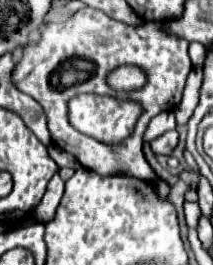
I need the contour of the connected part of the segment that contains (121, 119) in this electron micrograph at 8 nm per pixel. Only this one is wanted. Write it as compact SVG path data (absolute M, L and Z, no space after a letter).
M88 93L88 95L78 95L70 101L70 123L78 131L82 131L106 145L118 145L124 139L128 139L134 131L136 121L140 119L140 115L142 115L142 105L132 99L116 99L110 95L90 95Z

